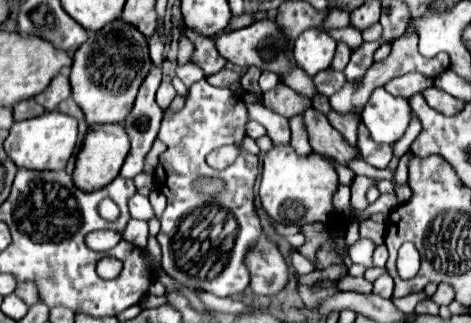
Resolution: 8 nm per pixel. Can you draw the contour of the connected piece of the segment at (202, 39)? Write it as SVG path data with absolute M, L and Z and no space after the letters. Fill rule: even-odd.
M186 30L186 36L194 42L196 50L194 50L194 64L198 64L206 76L210 74L216 74L220 72L228 60L218 56L218 50L216 50L216 44L214 44L214 38L206 38L206 36L198 36L196 32L190 32Z

